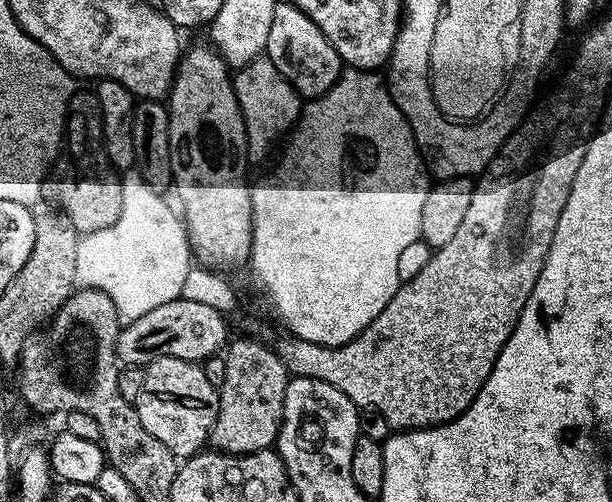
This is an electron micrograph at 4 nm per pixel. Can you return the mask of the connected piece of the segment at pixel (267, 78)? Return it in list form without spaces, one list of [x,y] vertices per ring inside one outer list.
[[[265,55],[241,66],[233,74],[234,94],[246,124],[246,148],[249,156],[262,157],[270,149],[270,144],[298,117],[298,92],[282,78],[280,71],[272,67]]]

